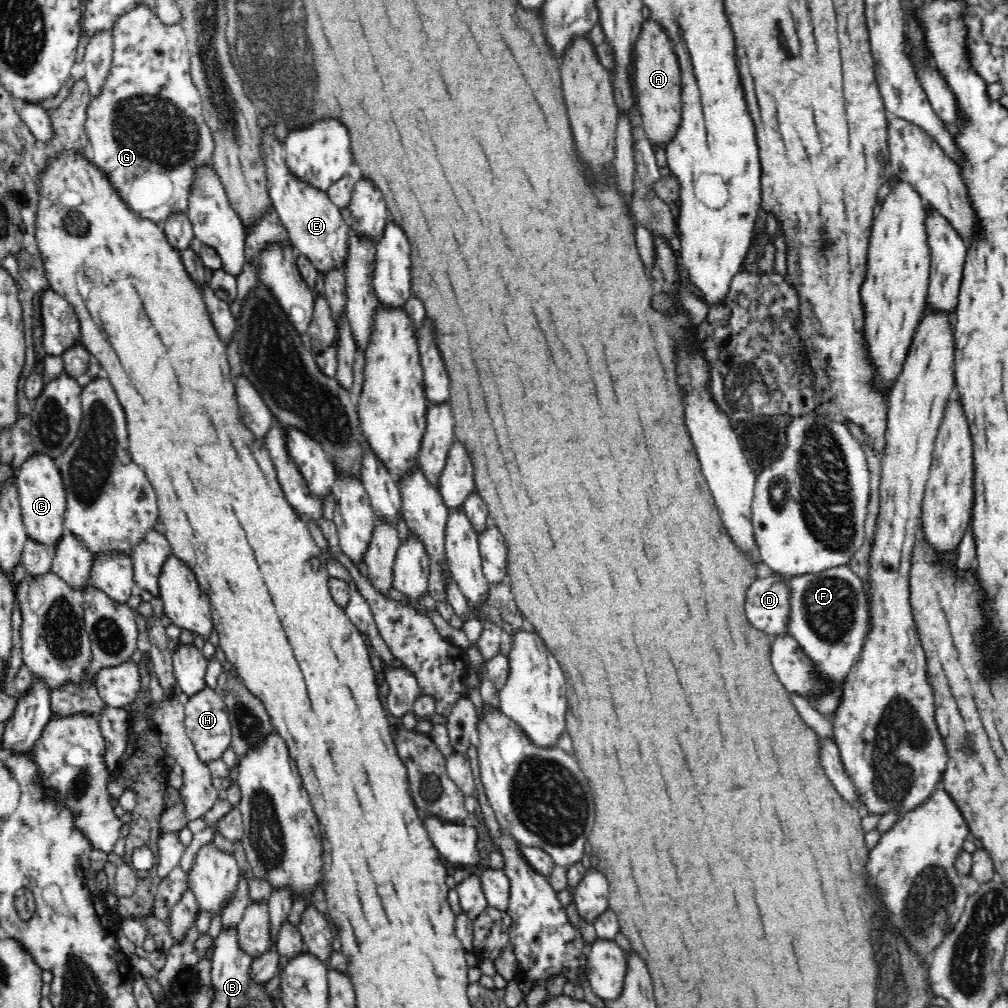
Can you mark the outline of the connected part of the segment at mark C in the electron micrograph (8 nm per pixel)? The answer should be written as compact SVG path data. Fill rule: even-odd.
M35 454L20 466L15 482L22 522L29 540L56 552L63 536L62 524L67 500L62 476L58 473L55 462L50 457Z

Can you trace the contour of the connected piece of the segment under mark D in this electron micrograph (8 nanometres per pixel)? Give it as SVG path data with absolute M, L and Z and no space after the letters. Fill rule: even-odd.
M772 573L768 578L756 580L746 596L746 614L750 622L772 636L788 635L792 589L788 576Z

